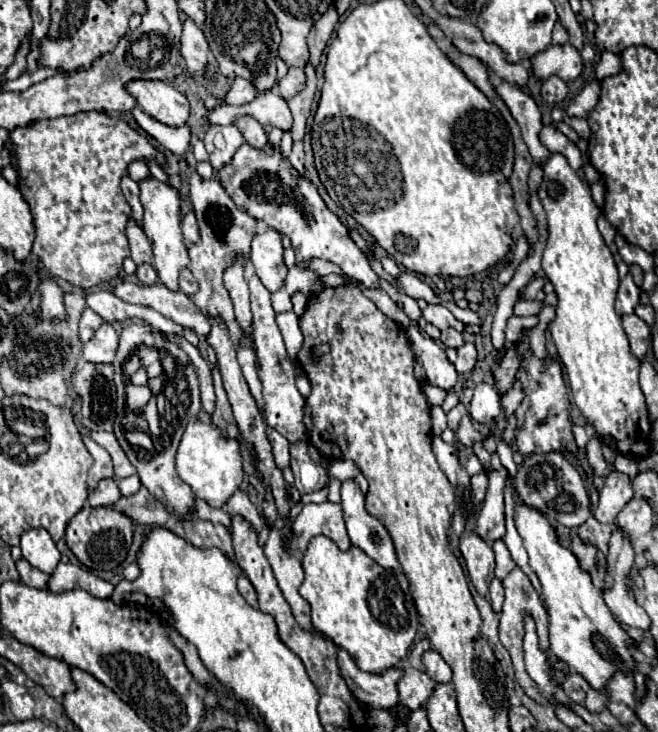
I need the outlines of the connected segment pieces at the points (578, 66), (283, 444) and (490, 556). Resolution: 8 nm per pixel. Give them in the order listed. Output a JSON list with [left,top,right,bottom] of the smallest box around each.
[[534,43,582,81],[268,431,290,469],[460,531,494,597]]

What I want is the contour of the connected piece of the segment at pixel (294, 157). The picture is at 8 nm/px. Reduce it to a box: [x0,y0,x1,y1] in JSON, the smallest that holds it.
[290,141,304,173]

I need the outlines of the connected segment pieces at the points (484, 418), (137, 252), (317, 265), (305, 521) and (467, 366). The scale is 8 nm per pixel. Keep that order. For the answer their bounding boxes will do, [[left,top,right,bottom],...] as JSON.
[[468,383,500,423],[126,219,152,265],[302,259,344,275],[290,503,352,553],[454,343,476,375]]

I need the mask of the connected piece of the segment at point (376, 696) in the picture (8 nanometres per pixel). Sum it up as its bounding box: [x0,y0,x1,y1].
[338,649,402,709]

